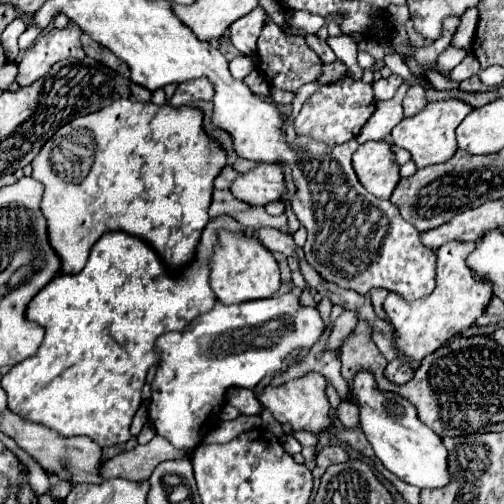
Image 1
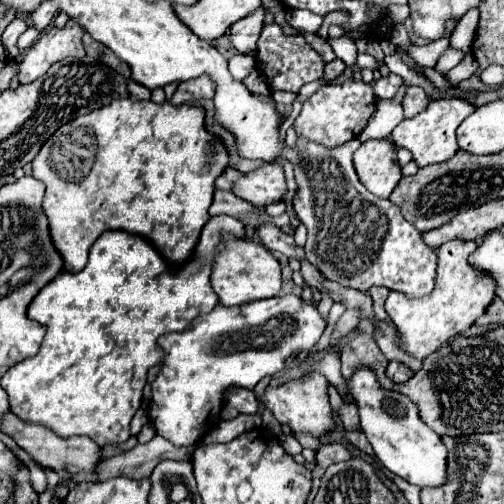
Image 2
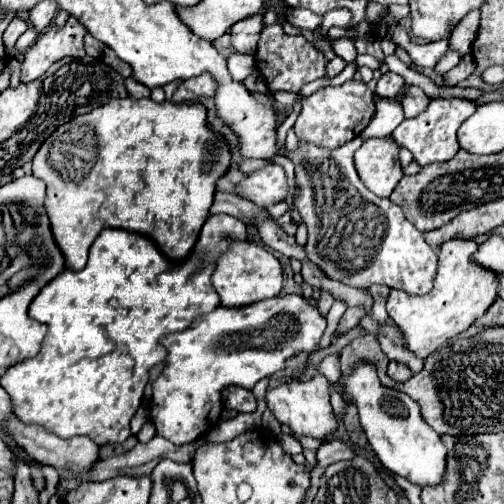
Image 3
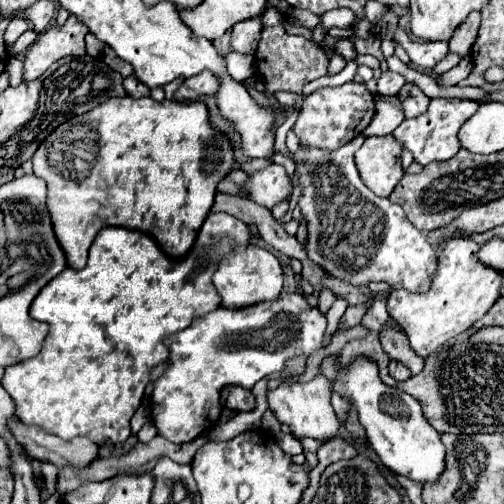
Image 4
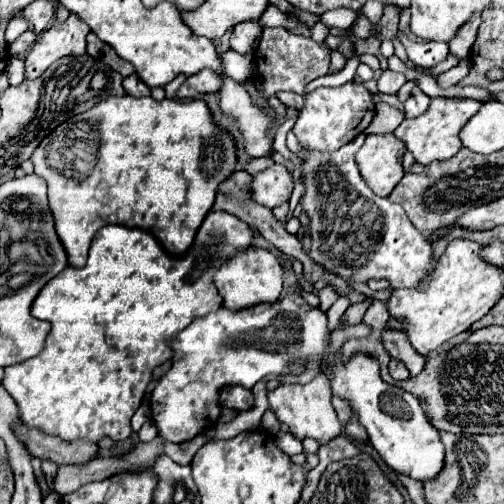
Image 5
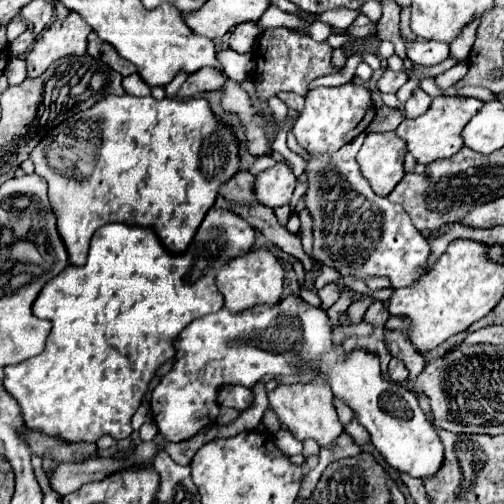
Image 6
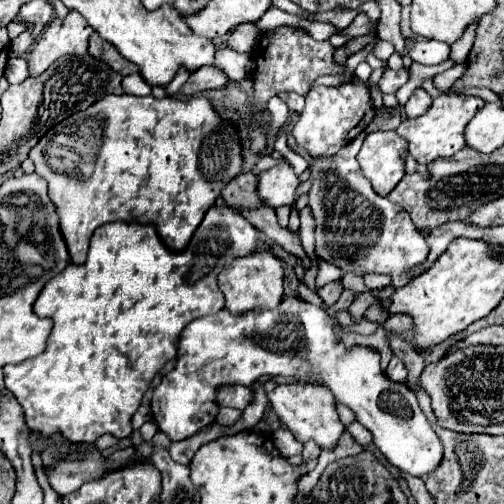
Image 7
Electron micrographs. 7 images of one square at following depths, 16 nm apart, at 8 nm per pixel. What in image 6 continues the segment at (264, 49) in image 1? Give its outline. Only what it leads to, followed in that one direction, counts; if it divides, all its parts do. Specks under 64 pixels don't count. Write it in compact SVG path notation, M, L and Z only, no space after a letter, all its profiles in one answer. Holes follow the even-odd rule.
M270 28L262 32L258 44L258 58L262 58L264 68L256 68L256 92L260 100L268 100L270 96L286 90L296 94L306 94L306 86L326 74L336 72L330 62L332 48L328 42L314 42L308 36L294 34L288 28Z

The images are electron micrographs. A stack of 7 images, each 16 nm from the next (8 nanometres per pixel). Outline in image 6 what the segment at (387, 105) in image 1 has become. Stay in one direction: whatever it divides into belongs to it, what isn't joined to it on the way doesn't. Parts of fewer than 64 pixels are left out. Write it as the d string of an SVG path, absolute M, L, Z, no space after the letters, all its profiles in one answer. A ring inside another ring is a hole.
M380 104L376 108L376 116L374 116L370 128L366 130L366 134L370 134L370 132L392 132L402 120L404 120L402 112L398 112L396 108L388 108L386 104Z

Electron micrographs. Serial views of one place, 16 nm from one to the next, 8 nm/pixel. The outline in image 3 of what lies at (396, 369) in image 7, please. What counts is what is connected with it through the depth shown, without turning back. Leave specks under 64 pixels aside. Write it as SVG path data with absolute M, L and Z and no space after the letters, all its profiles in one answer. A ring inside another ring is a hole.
M390 362L390 364L388 364L388 376L390 376L394 382L406 382L406 380L412 376L412 372L410 372L408 366L404 366L404 364L400 364L400 362Z

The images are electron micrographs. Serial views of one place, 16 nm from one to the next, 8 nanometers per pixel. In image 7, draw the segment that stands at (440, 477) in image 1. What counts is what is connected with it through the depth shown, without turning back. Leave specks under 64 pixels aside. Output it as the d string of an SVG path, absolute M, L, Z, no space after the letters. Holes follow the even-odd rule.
M298 296L284 298L276 308L254 308L252 312L242 312L240 316L222 308L218 314L196 318L182 330L176 350L176 366L162 378L152 396L154 422L172 442L186 440L216 422L216 388L224 384L252 386L262 376L296 376L300 380L308 378L308 382L322 380L332 390L334 398L346 404L356 414L358 422L370 430L374 446L394 468L422 478L426 474L432 474L432 470L440 466L442 442L420 410L416 394L382 374L378 352L364 346L344 350L344 344L336 344L332 318L322 308L308 304Z

